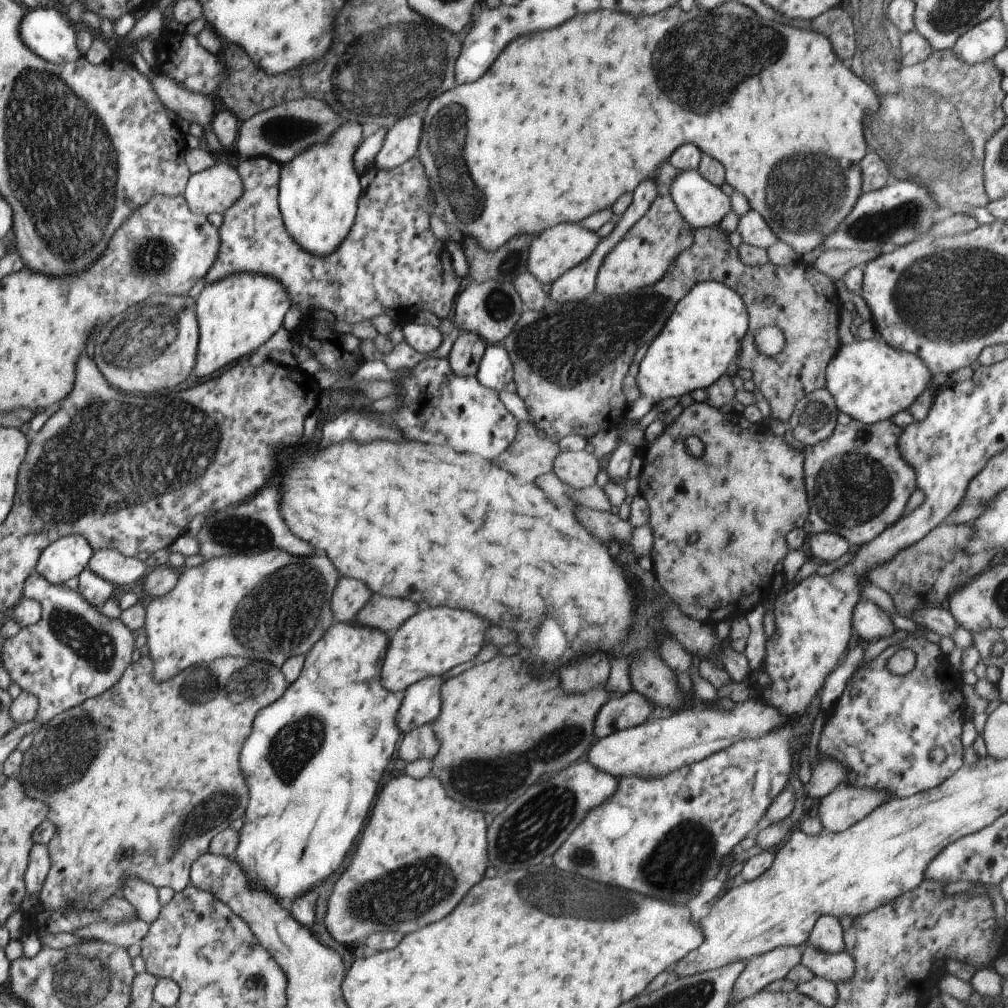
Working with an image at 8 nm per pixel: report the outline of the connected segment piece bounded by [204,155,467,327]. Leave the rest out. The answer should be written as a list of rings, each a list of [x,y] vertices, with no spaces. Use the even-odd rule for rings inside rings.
[[[417,155],[392,170],[382,170],[372,165],[360,174],[362,194],[354,224],[338,248],[323,257],[304,250],[290,236],[283,223],[279,209],[281,165],[273,158],[254,157],[244,159],[238,170],[244,179],[245,193],[223,214],[223,223],[219,228],[222,242],[220,254],[204,284],[222,281],[234,273],[265,274],[284,285],[291,298],[291,307],[296,306],[304,316],[320,309],[334,320],[340,320],[344,327],[354,322],[372,320],[388,310],[401,309],[401,321],[404,323],[413,323],[414,313],[419,310],[428,310],[441,320],[450,316],[452,300],[466,284],[467,278],[456,276],[444,257],[445,242],[436,238],[430,229],[430,214],[436,207],[436,200],[424,165]]]

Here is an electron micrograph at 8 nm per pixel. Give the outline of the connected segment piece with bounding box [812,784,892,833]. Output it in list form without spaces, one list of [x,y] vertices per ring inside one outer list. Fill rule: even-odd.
[[[844,784],[819,799],[812,812],[824,829],[839,833],[888,800],[892,798],[884,791]]]

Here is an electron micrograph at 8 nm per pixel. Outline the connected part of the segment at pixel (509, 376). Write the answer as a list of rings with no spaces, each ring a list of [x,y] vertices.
[[[503,344],[487,345],[477,379],[489,389],[500,392],[514,378],[513,362]]]

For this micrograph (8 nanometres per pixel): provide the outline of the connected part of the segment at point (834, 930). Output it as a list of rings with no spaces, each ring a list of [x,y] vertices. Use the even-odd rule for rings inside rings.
[[[822,915],[813,926],[809,934],[808,943],[825,953],[839,953],[844,951],[844,929],[839,918],[832,915]]]

